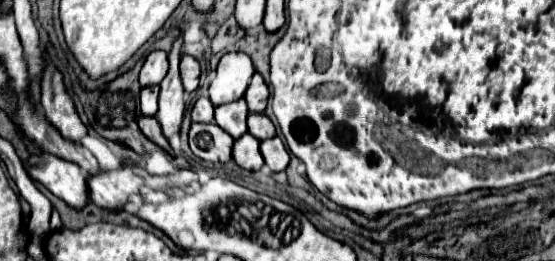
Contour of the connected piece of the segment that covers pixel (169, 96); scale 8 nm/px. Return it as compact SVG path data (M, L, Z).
M182 37L176 39L172 51L168 53L170 71L164 77L164 81L160 83L160 101L158 101L160 109L156 113L156 119L158 119L166 139L170 139L172 135L180 133L180 125L182 125L184 111L186 111L184 89L182 89L182 81L180 81L180 73L178 73L180 45L182 45Z

